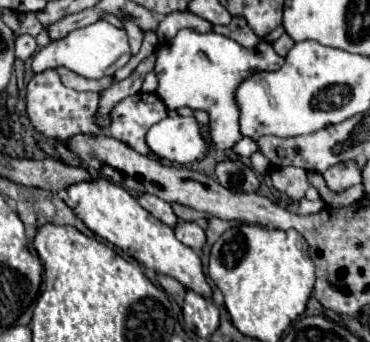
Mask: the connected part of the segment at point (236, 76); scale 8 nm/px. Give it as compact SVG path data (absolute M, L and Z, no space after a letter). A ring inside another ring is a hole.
M181 30L173 40L161 44L157 50L157 62L155 62L155 74L159 78L157 96L165 102L165 106L169 110L177 110L181 106L187 106L193 110L205 110L209 114L211 142L219 150L229 150L243 138L243 134L239 130L241 112L239 112L239 104L235 100L237 88L241 86L241 82L245 82L245 78L251 78L255 72L275 72L281 66L283 66L283 58L277 56L277 52L273 52L273 46L267 44L265 40L261 40L257 44L257 48L243 48L235 40L229 40L215 32L199 34L193 30Z

